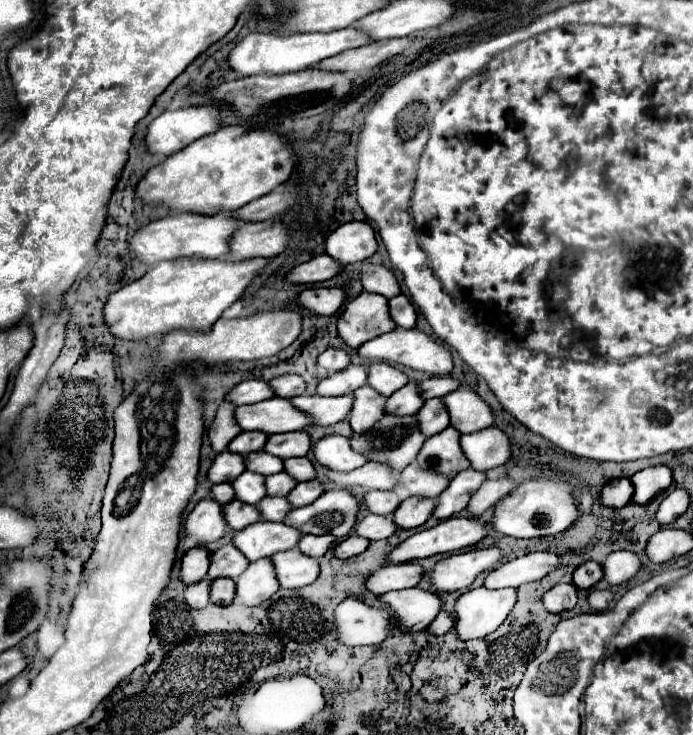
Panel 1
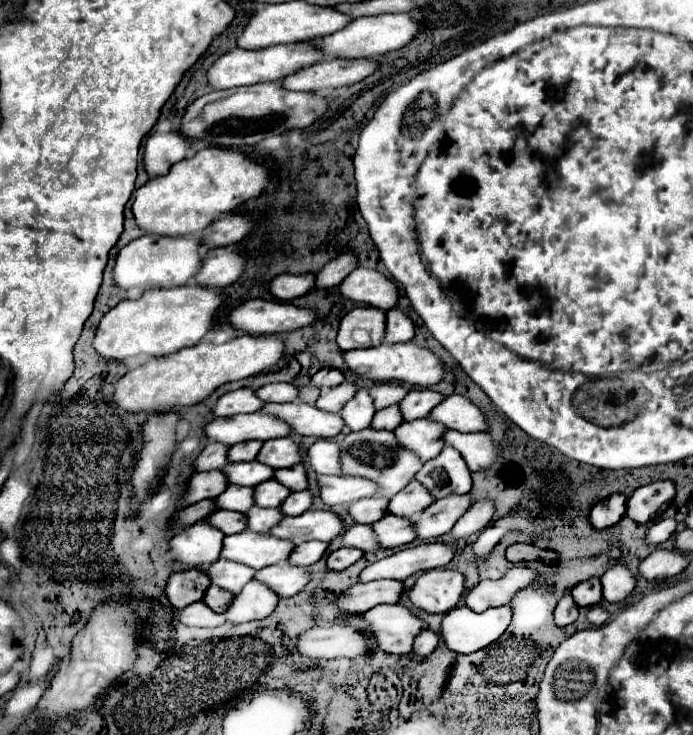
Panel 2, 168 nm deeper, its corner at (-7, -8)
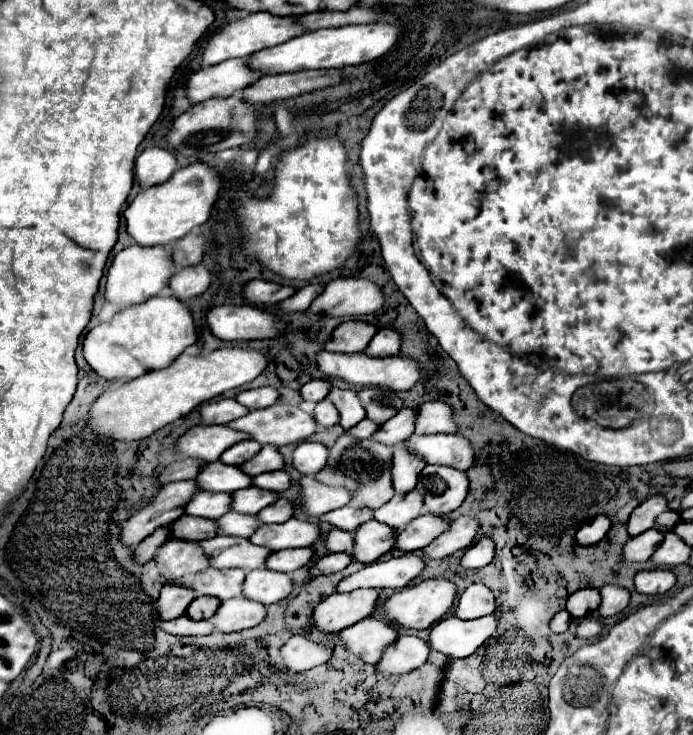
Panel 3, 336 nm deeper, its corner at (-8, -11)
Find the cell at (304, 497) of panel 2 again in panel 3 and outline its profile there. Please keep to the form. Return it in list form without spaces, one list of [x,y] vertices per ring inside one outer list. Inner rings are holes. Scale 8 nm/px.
[[[277,499],[275,503],[263,507],[257,513],[257,519],[261,523],[285,523],[293,515],[293,507],[287,499]]]

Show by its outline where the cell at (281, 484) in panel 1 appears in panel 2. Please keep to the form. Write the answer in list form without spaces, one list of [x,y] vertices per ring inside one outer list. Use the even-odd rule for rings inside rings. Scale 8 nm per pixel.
[[[266,480],[264,484],[256,486],[256,504],[258,506],[280,506],[288,496],[292,494],[290,488],[286,488],[284,484],[272,480]]]

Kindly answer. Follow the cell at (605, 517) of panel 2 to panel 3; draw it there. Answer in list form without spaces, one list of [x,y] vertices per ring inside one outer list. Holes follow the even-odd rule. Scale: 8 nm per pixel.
[[[599,515],[599,517],[595,517],[593,521],[585,523],[585,525],[575,533],[575,539],[577,539],[579,545],[585,545],[585,547],[587,547],[587,545],[595,545],[595,543],[599,543],[599,541],[605,537],[605,533],[609,531],[609,527],[611,527],[609,517]]]

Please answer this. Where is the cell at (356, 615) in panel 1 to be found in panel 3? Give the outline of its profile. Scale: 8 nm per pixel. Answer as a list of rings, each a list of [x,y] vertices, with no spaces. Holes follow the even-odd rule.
[[[293,635],[283,647],[281,647],[281,661],[289,671],[307,671],[317,665],[313,663],[327,663],[329,661],[329,651],[325,647],[305,639],[305,635]]]

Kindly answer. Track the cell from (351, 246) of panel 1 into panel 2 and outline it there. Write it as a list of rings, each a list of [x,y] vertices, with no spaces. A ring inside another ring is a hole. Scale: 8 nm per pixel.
[[[342,252],[336,258],[332,258],[316,278],[316,288],[332,288],[338,286],[350,272],[352,268],[358,268],[358,258],[354,252]]]

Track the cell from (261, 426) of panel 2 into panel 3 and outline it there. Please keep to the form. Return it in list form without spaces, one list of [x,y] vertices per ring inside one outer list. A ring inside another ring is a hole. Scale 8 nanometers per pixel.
[[[197,425],[185,431],[175,441],[175,455],[193,457],[201,461],[217,461],[225,449],[233,443],[247,439],[249,435],[233,431],[227,425]]]

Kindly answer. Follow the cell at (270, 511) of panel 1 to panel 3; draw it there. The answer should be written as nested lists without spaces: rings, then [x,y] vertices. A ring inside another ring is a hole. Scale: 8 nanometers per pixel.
[[[229,511],[217,519],[219,533],[251,533],[259,527],[255,515],[241,515],[235,511]]]

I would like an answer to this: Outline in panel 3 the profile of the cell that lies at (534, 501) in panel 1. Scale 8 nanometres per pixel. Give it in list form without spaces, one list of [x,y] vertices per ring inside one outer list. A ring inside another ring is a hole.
[[[481,539],[477,545],[469,547],[463,557],[461,557],[461,567],[463,569],[479,569],[485,567],[487,563],[491,563],[495,555],[495,547],[491,539]]]

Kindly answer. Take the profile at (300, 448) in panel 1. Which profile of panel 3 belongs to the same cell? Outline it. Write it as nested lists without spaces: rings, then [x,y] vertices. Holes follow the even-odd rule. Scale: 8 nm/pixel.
[[[265,445],[253,459],[239,465],[239,469],[249,477],[255,477],[259,473],[267,473],[267,471],[277,471],[277,469],[283,469],[283,457],[277,451],[277,447]]]

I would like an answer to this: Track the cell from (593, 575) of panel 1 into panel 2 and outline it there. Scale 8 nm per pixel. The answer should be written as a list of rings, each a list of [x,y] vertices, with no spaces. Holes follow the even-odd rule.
[[[588,578],[574,586],[572,596],[580,606],[596,606],[602,600],[602,584],[600,578]]]

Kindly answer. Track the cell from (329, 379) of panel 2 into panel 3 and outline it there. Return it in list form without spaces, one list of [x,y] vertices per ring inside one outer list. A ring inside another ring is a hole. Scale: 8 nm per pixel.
[[[325,379],[309,381],[309,383],[305,383],[305,385],[301,387],[301,397],[303,397],[303,401],[313,401],[313,403],[317,403],[317,401],[321,401],[321,399],[327,397],[329,389],[331,389],[331,383],[325,381]]]

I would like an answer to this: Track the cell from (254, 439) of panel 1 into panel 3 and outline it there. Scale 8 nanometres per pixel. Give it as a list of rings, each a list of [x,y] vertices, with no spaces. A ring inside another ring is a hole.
[[[245,439],[245,441],[239,441],[235,443],[233,447],[229,447],[223,455],[221,455],[221,461],[227,463],[227,465],[241,465],[245,461],[249,461],[257,451],[261,449],[261,445],[253,439]]]

